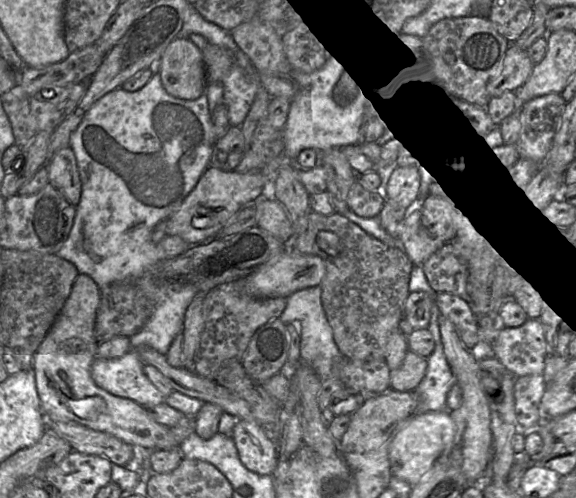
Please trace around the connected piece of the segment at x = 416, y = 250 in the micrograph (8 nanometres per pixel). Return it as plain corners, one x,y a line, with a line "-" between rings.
419,206
409,210
399,225
399,239
414,266
422,266
443,244
431,237
421,223

